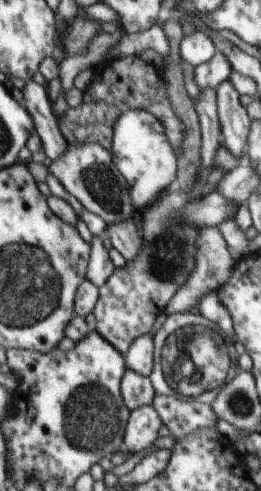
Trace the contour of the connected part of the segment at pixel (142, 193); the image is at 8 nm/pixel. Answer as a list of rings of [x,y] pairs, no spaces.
[[[132,109],[118,117],[113,126],[112,160],[126,179],[133,206],[144,210],[157,202],[168,189],[176,185],[177,156],[162,123],[144,109]]]

